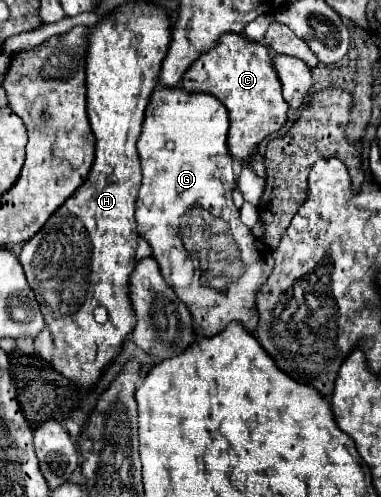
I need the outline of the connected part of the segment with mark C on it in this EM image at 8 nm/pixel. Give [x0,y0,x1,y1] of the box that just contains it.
[182,34,288,160]

